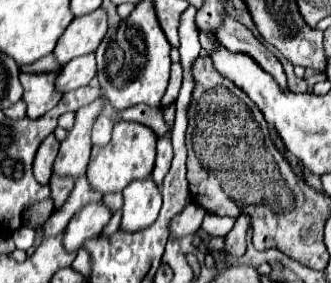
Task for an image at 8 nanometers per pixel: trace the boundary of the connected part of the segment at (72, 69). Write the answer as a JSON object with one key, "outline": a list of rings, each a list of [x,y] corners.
{"outline":[[[94,53],[84,55],[84,57],[76,57],[68,65],[62,67],[62,71],[58,75],[56,87],[58,87],[58,91],[68,93],[68,91],[74,91],[78,87],[88,85],[94,75],[96,75],[96,59],[94,59]]]}

